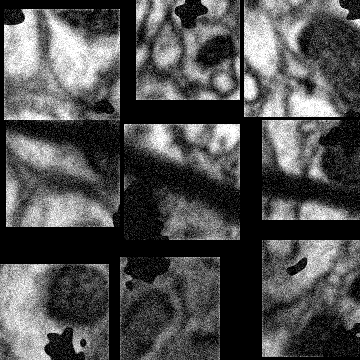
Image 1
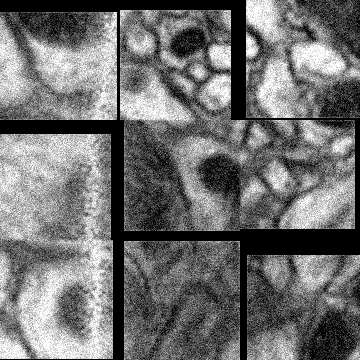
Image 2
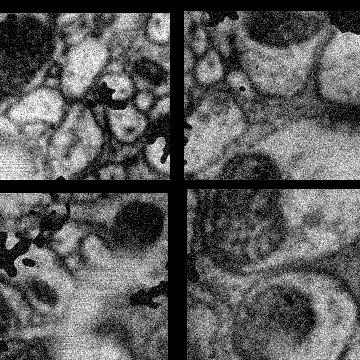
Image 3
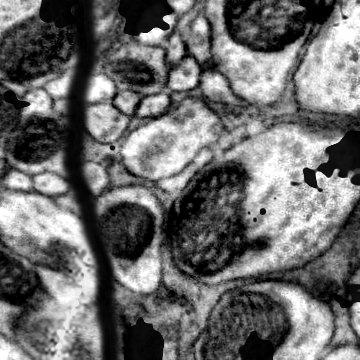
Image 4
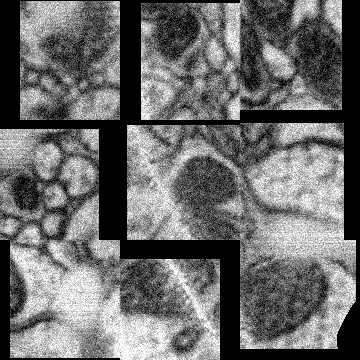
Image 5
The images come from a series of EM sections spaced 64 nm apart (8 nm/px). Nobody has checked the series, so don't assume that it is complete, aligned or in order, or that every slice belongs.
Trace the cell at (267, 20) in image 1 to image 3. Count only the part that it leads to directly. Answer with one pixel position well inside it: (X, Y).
(85, 62)

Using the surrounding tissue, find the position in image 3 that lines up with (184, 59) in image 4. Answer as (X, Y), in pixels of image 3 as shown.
(208, 58)

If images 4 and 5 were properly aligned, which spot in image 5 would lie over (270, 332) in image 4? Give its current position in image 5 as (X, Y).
(274, 319)

